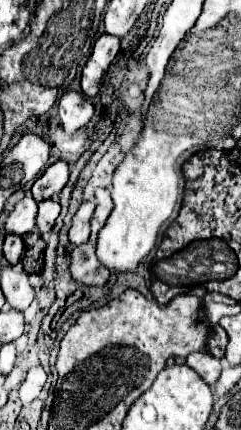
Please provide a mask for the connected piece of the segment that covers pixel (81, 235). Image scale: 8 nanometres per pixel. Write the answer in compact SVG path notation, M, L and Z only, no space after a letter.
M83 201L81 207L77 209L75 217L73 217L73 225L69 229L69 241L73 245L81 245L87 243L89 233L91 233L91 215L95 211L95 201Z

